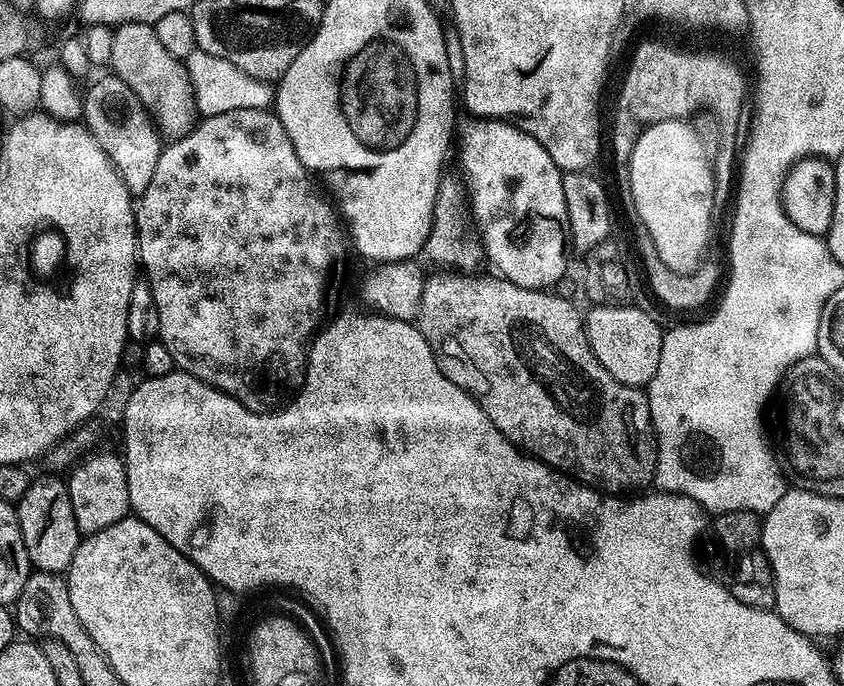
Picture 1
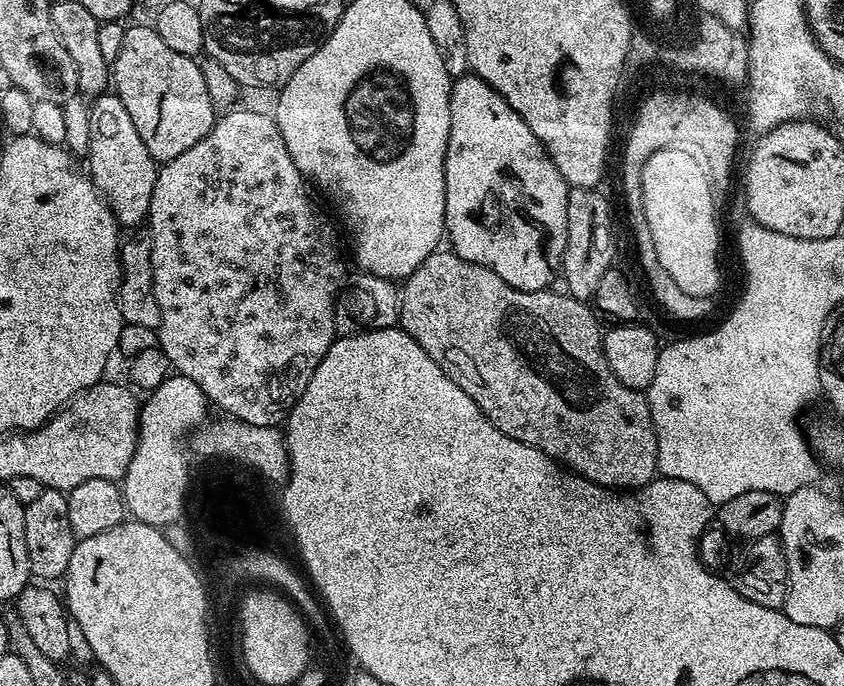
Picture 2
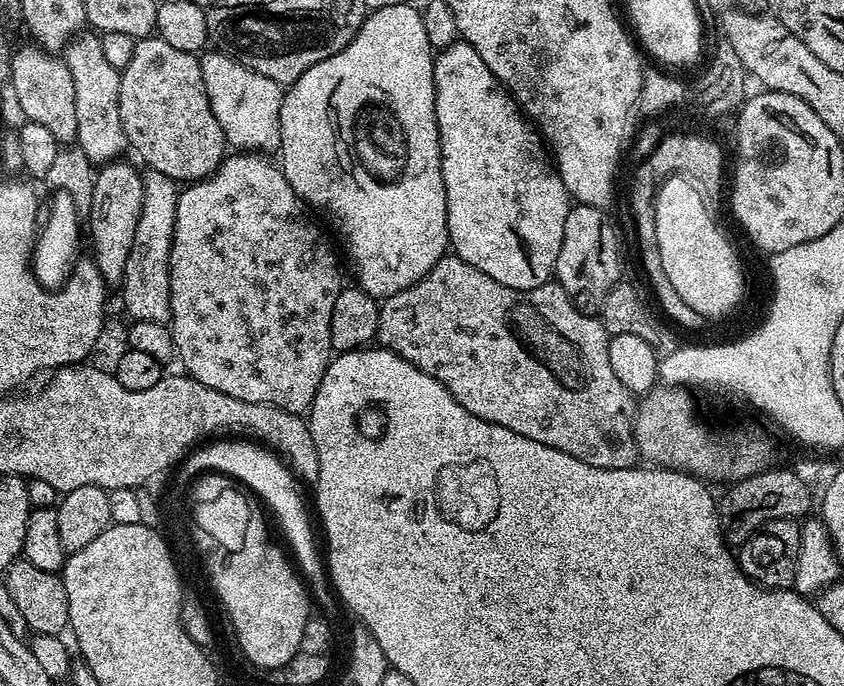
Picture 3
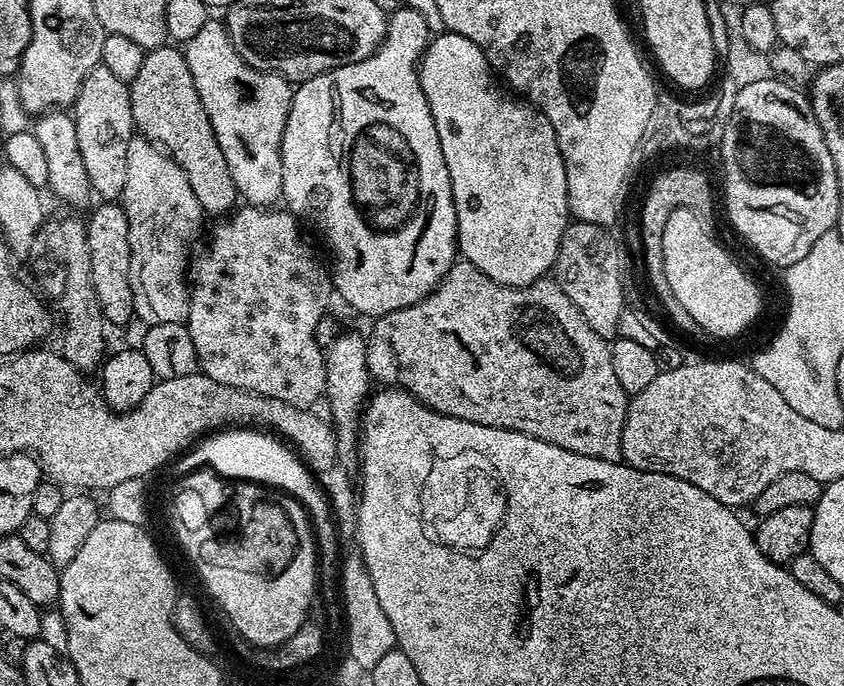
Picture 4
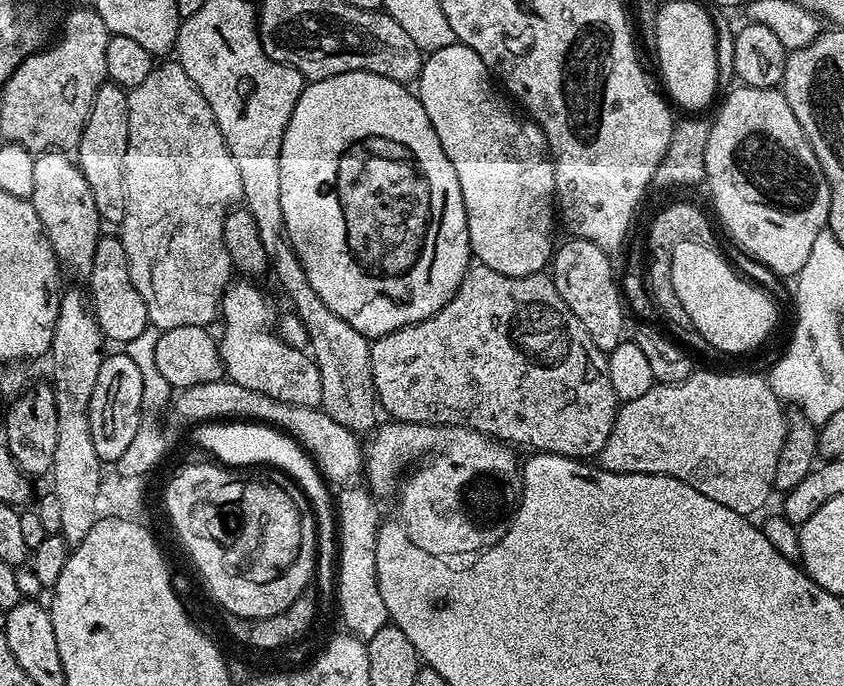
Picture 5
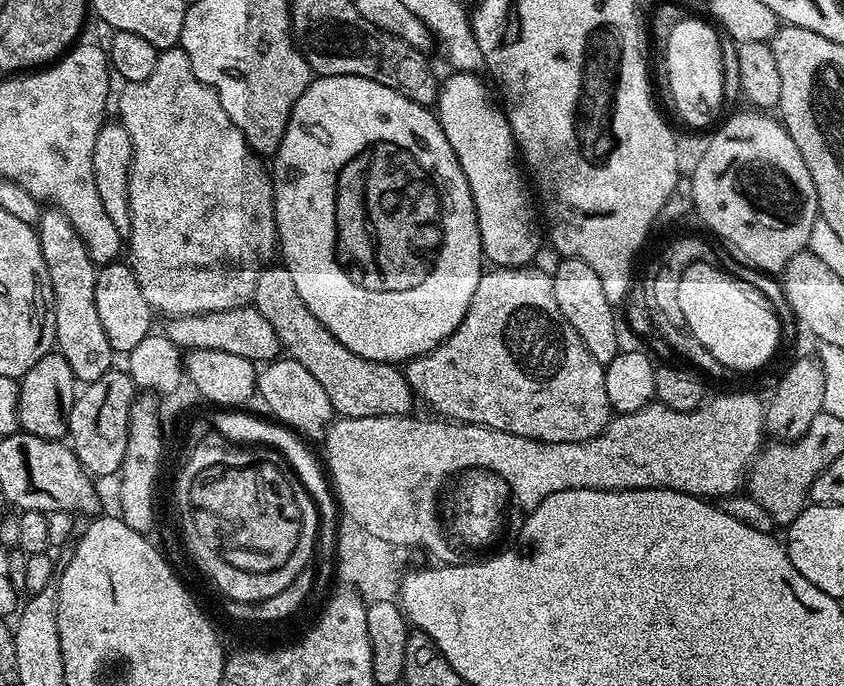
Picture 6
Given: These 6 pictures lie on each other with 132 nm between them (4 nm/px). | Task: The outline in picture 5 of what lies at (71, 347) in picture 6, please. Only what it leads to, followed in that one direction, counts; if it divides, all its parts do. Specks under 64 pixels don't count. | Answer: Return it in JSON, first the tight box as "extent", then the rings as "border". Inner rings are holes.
{"extent":[30,150,102,282],"border":[[[55,150],[39,153],[34,159],[34,194],[30,199],[54,250],[57,265],[65,273],[77,276],[80,282],[87,281],[94,266],[94,246],[98,246],[102,235],[102,221],[98,206],[94,206],[94,194],[90,194],[90,182],[82,178],[75,159]]]}

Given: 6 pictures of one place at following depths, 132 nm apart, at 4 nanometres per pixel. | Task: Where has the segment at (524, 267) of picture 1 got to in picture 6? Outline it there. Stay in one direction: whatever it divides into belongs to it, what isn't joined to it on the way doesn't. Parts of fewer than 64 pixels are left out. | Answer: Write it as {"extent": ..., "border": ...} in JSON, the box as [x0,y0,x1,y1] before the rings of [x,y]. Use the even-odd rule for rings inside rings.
{"extent":[434,70,542,268],"border":[[[457,70],[452,74],[443,77],[434,111],[446,134],[446,142],[450,142],[458,158],[458,166],[462,166],[462,174],[466,174],[476,207],[485,261],[498,268],[531,265],[535,261],[536,251],[542,247],[542,236],[540,240],[536,233],[533,193],[518,159],[516,136],[512,133],[508,114],[497,101],[496,104],[492,101],[479,75]]]}

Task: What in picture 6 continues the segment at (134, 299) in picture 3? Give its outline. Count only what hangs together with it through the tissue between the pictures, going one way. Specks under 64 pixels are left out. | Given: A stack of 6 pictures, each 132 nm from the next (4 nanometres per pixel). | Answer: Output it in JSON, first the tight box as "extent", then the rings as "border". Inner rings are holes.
{"extent":[120,48,278,317],"border":[[[184,48],[163,49],[155,62],[152,74],[142,78],[142,82],[124,84],[120,92],[120,116],[124,129],[130,134],[132,143],[132,173],[130,174],[130,234],[126,237],[126,256],[134,278],[138,278],[138,286],[142,286],[142,294],[146,302],[150,302],[153,313],[165,312],[165,317],[206,315],[208,312],[222,312],[245,307],[254,294],[254,286],[258,282],[258,274],[273,259],[278,248],[276,234],[276,201],[274,184],[270,172],[264,169],[265,161],[246,142],[242,130],[230,122],[230,114],[222,110],[222,102],[218,102],[218,94],[210,86],[206,86],[193,72],[189,56]]]}

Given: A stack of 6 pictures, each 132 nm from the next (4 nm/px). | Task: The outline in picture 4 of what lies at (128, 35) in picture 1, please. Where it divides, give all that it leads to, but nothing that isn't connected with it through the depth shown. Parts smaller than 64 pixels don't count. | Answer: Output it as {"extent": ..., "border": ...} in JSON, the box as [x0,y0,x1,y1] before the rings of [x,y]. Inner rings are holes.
{"extent":[128,44,238,218],"border":[[[168,44],[147,51],[138,78],[132,80],[128,93],[135,131],[145,140],[159,144],[174,162],[178,162],[178,166],[182,166],[190,190],[194,190],[194,198],[198,198],[205,214],[215,218],[227,217],[238,204],[234,178],[230,178],[226,154],[222,154],[222,146],[218,146],[214,126],[210,126],[202,98],[198,98],[183,53]]]}

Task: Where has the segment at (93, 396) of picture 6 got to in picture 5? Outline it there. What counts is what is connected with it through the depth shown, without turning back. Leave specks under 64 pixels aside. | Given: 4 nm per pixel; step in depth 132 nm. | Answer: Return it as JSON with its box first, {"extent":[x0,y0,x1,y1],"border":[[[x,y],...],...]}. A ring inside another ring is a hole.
{"extent":[88,350,142,462],"border":[[[124,350],[105,355],[98,370],[98,382],[94,382],[94,398],[90,398],[88,421],[90,438],[94,438],[94,450],[102,462],[116,462],[129,449],[138,431],[142,412],[142,373],[137,363]]]}

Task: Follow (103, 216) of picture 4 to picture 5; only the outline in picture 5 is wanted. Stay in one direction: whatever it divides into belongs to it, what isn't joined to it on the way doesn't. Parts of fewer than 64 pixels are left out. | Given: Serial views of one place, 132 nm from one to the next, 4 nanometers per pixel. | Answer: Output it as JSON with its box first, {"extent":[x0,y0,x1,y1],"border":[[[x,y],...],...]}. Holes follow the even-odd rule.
{"extent":[86,235,148,346],"border":[[[101,235],[98,246],[94,246],[94,266],[90,270],[86,287],[92,291],[90,307],[96,317],[105,341],[116,343],[116,346],[125,346],[132,338],[146,330],[148,315],[146,302],[142,302],[142,294],[134,290],[134,282],[130,278],[130,270],[126,262],[126,250],[122,246],[119,235]]]}

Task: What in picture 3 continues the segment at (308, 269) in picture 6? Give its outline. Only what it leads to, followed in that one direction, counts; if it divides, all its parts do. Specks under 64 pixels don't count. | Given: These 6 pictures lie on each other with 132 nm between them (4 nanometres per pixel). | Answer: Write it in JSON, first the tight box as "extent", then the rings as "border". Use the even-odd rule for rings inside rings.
{"extent":[278,2,449,298],"border":[[[408,2],[400,5],[382,6],[369,11],[364,24],[351,42],[330,58],[310,66],[283,93],[280,106],[280,147],[278,163],[284,169],[290,186],[298,193],[305,205],[313,209],[325,208],[332,215],[334,223],[340,227],[344,240],[348,243],[348,252],[352,255],[352,264],[356,267],[355,283],[364,292],[377,298],[387,298],[416,284],[446,255],[449,247],[448,207],[446,190],[442,182],[440,169],[440,131],[436,121],[436,87],[434,86],[434,49],[427,37],[426,26],[421,9],[411,8]]]}

